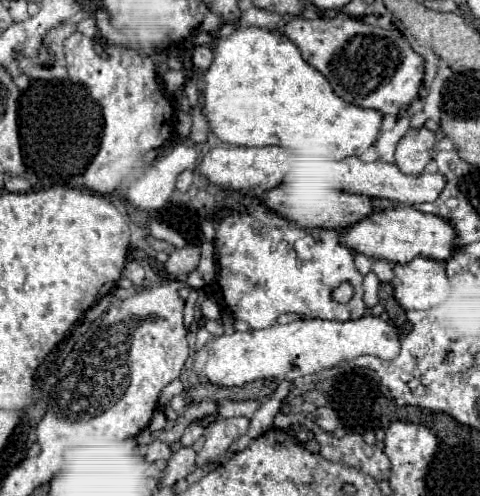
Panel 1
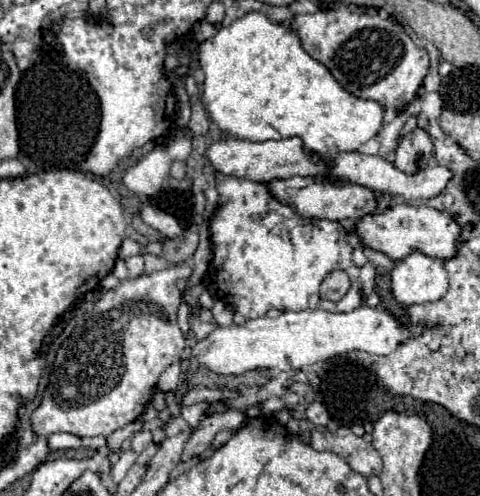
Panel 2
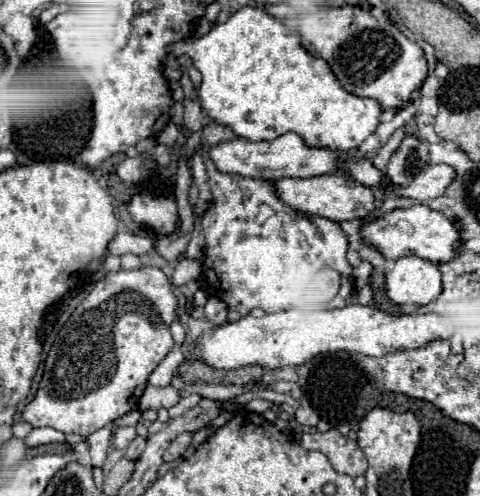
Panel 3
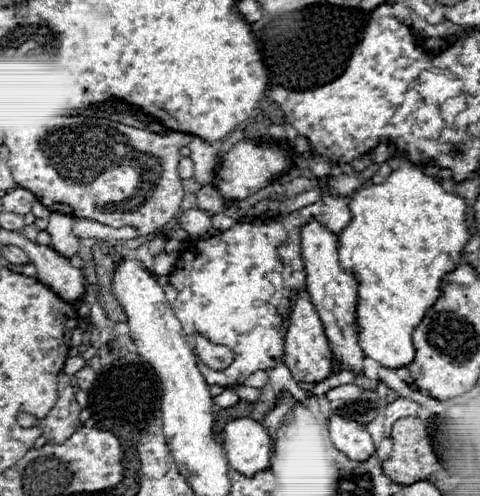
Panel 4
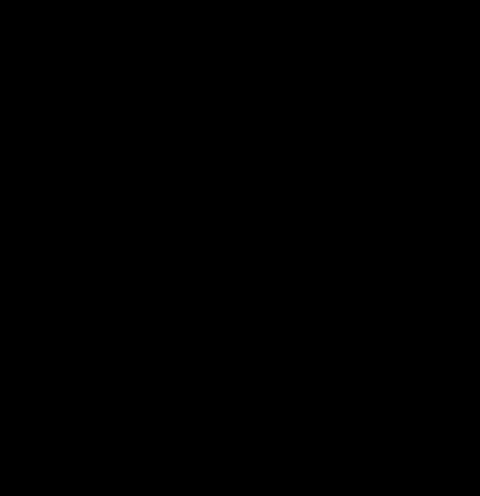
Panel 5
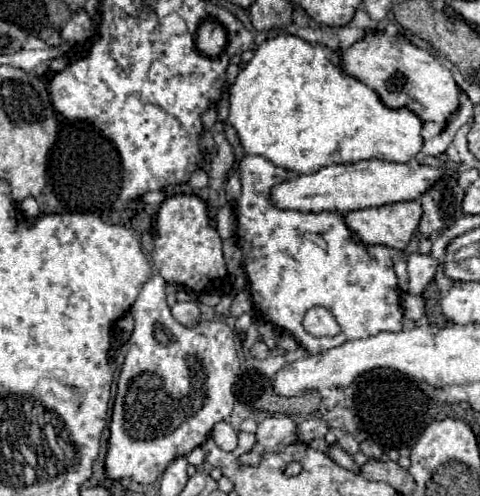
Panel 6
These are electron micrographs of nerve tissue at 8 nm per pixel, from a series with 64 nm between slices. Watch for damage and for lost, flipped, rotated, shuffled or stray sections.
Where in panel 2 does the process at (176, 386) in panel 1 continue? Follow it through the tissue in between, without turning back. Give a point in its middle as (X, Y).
(171, 378)

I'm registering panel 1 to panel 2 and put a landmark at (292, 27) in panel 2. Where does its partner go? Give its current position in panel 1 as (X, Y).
(292, 36)

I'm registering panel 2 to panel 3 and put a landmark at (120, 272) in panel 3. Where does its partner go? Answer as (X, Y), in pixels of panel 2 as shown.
(129, 278)

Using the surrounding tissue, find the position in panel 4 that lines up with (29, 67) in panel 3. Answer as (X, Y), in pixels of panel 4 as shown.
(346, 12)

